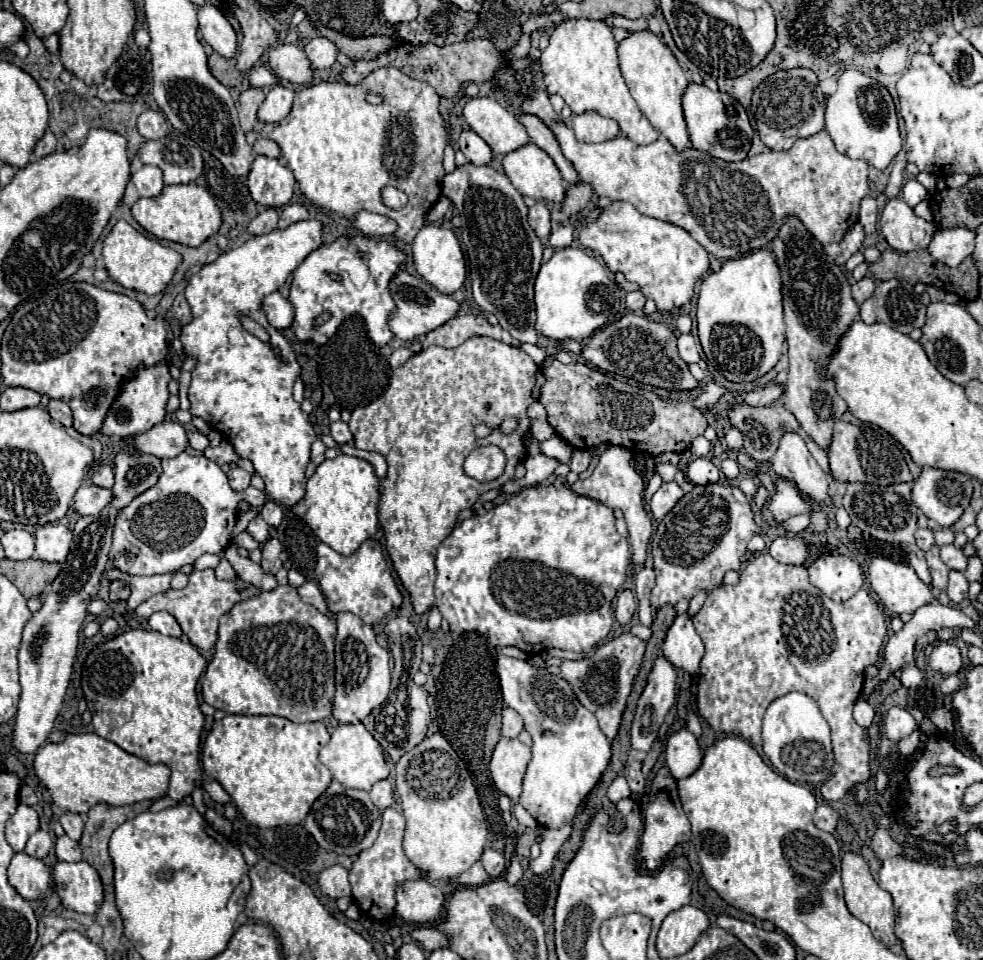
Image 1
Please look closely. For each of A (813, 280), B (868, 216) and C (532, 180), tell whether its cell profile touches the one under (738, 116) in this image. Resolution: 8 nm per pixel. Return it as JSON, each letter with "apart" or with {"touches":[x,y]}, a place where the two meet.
{"A":"apart","B":"apart","C":"apart"}

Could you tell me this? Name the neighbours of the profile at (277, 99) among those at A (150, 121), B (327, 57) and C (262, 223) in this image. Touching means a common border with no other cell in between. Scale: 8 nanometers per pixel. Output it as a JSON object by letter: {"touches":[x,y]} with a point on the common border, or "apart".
{"A":"apart","B":"apart","C":"apart"}

